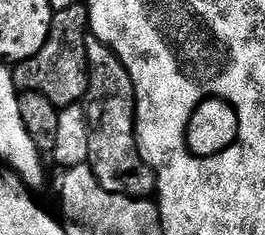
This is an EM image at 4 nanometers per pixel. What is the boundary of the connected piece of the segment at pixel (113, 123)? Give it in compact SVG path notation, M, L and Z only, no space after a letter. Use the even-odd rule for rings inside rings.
M96 62L98 70L91 83L90 98L96 106L104 102L104 118L98 114L94 118L94 129L90 134L90 165L93 174L106 188L115 194L129 196L152 196L157 193L158 179L155 170L144 160L140 144L136 139L136 122L128 122L128 114L136 114L138 101L136 85L128 86L130 78L124 78L122 66L116 62Z

